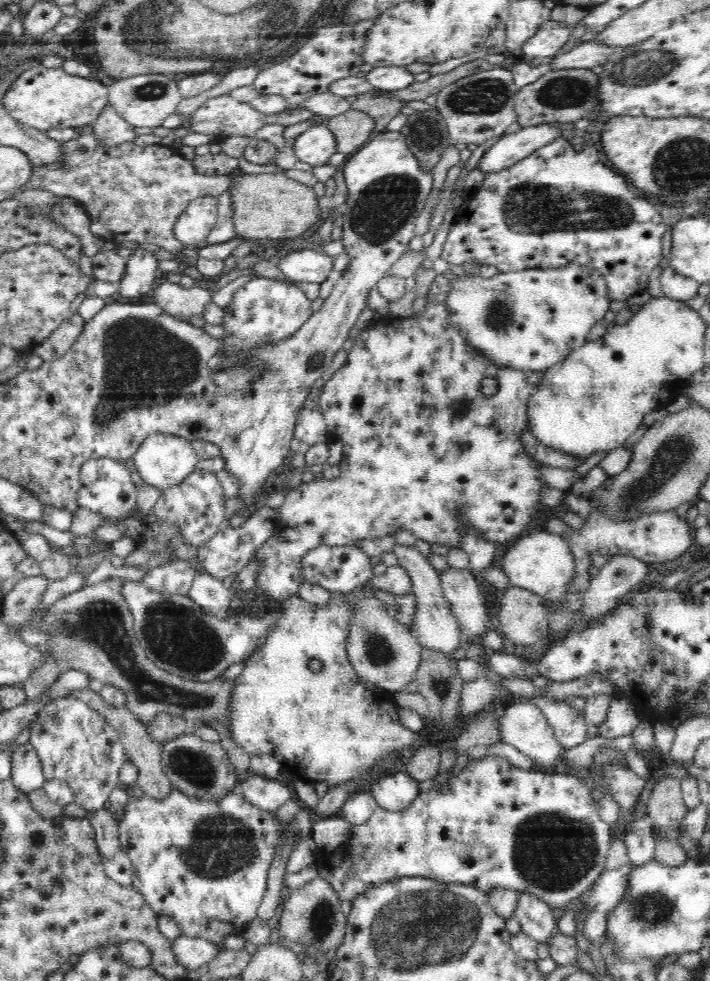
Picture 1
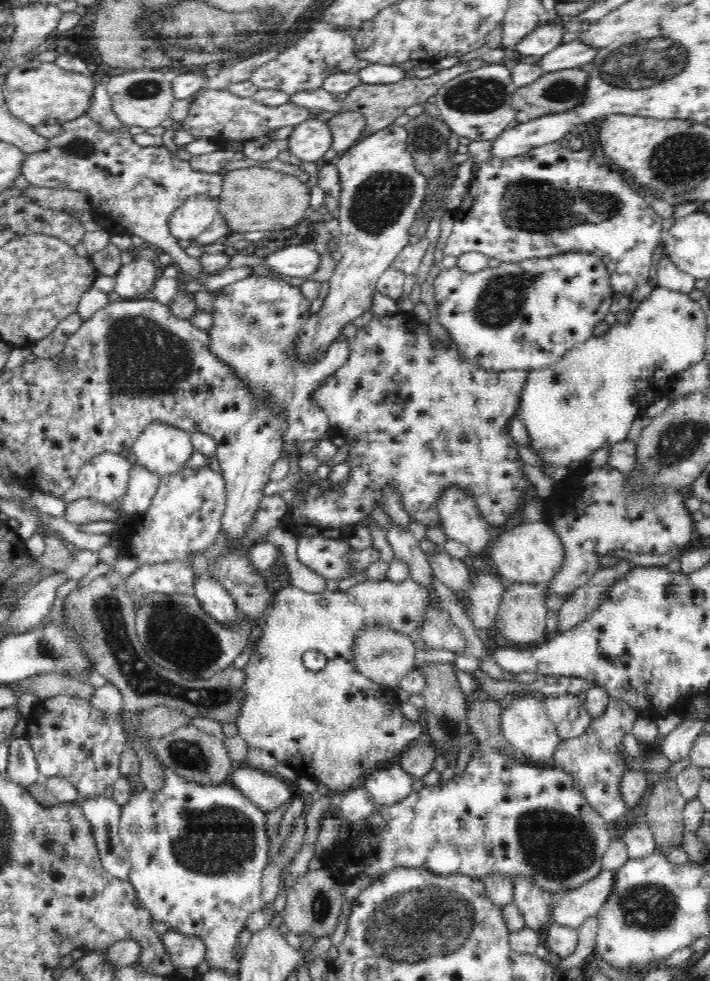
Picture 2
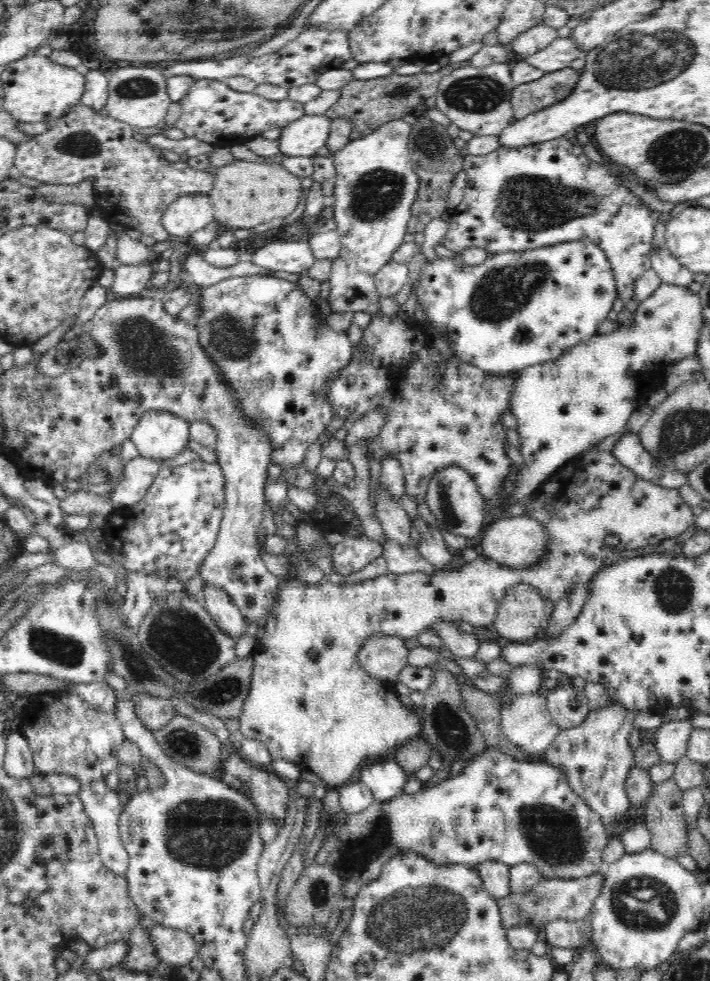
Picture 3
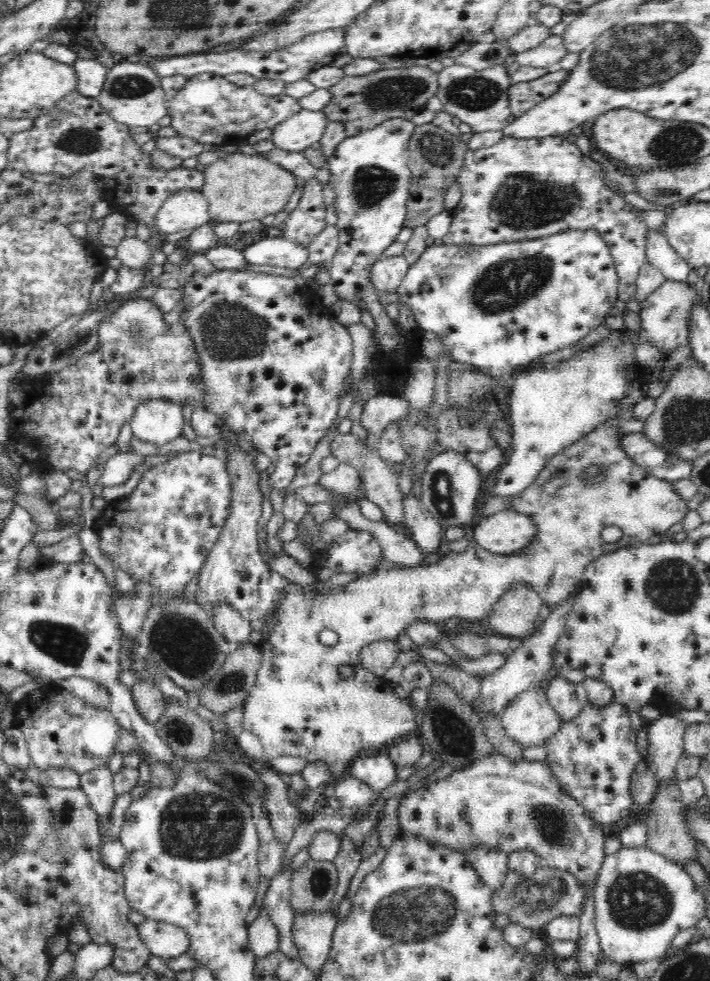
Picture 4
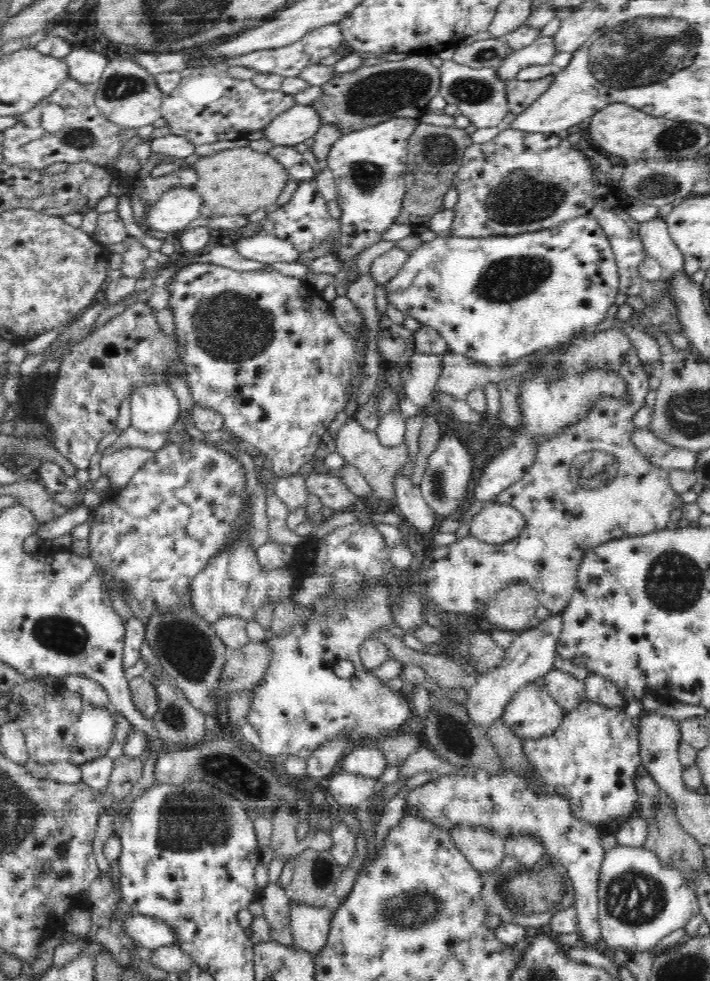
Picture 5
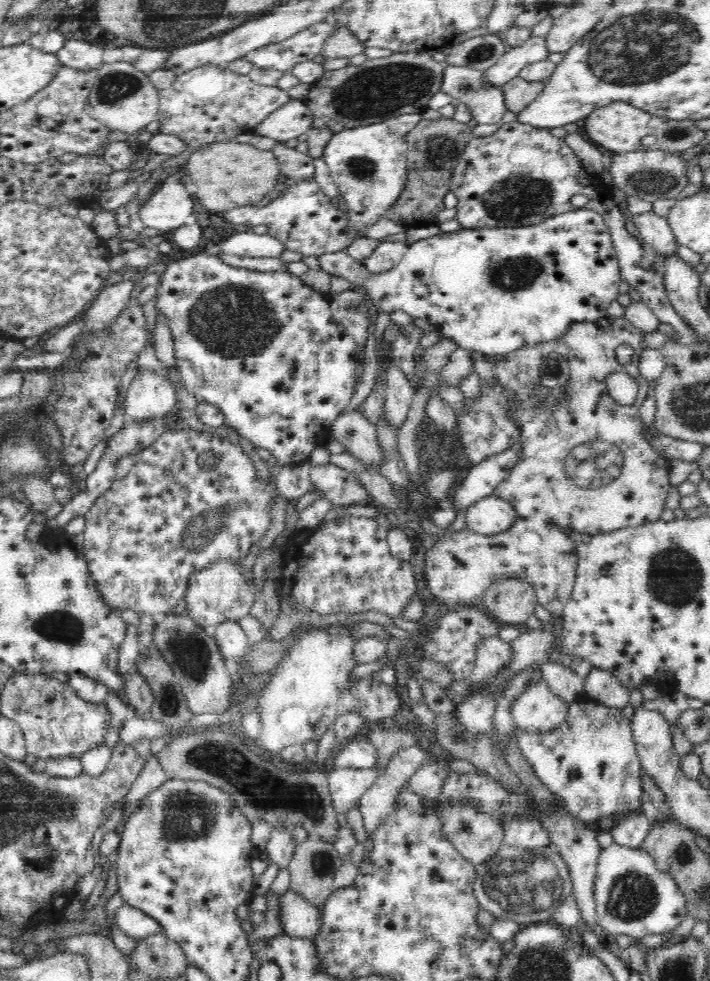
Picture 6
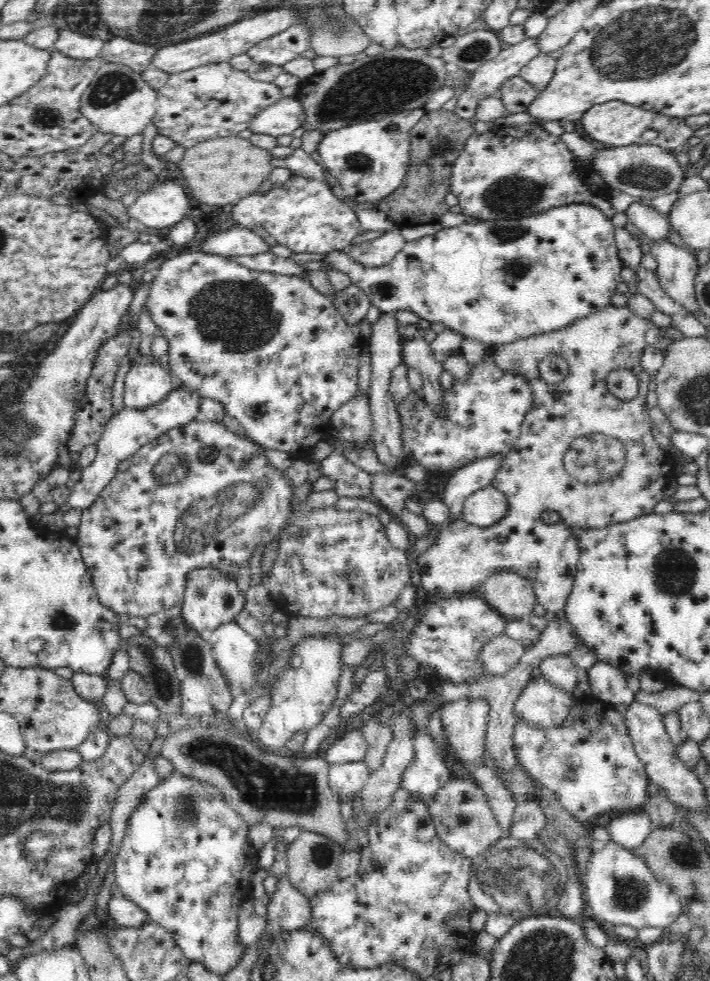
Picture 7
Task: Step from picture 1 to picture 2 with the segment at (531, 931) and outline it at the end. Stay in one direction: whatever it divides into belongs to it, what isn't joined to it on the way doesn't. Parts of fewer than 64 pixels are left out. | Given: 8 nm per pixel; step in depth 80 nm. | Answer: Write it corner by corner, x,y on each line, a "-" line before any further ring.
522,875
514,877
513,883
513,900
525,920
525,926
534,929
543,938
545,930
553,923
548,894

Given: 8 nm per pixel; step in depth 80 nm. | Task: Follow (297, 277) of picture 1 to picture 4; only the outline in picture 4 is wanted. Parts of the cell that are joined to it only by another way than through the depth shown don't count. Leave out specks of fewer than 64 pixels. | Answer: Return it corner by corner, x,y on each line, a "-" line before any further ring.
263,237
242,251
249,264
272,264
290,269
308,264
308,249
284,237

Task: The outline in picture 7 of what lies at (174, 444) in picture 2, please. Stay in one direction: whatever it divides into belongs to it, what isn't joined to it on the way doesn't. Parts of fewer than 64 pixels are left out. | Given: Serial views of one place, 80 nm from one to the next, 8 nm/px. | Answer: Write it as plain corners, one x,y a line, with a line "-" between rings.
137,355
124,378
122,402
130,409
143,409
164,400
172,390
172,378
152,355

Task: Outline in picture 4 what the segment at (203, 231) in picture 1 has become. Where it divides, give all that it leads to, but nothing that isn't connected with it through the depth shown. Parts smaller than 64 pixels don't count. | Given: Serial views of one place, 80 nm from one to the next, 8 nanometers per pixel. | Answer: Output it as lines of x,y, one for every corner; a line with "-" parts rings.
178,191
162,203
153,223
166,234
194,230
211,221
208,209
208,201
201,191

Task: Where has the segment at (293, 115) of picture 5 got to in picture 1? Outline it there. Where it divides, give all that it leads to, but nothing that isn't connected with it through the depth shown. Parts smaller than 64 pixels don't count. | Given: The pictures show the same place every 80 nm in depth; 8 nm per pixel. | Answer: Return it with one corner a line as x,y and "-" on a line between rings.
316,123
300,134
293,143
296,157
313,168
324,166
337,151
335,134
325,123

